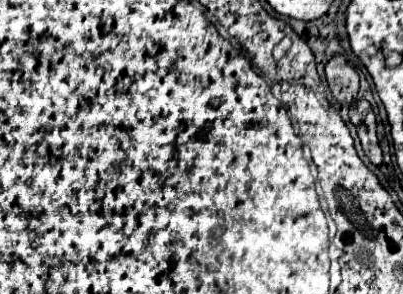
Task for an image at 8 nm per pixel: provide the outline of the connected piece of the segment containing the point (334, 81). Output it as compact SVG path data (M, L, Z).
M333 56L325 64L325 76L335 100L347 104L355 100L355 94L359 92L359 76L345 56Z

